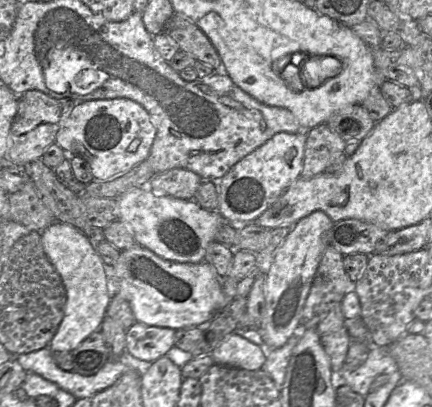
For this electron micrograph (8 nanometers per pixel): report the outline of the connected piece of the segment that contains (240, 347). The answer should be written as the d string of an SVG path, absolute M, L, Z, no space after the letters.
M233 332L213 350L211 356L214 364L255 371L263 367L267 351Z

